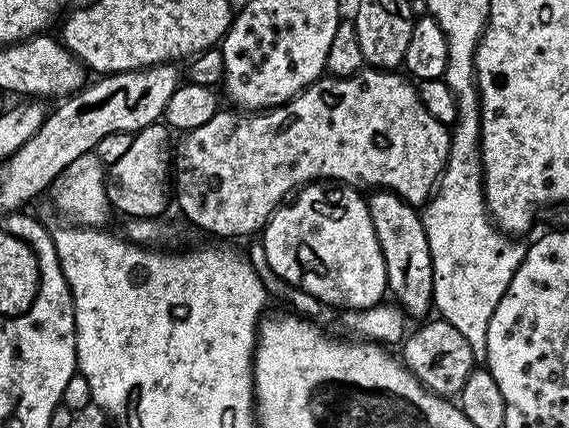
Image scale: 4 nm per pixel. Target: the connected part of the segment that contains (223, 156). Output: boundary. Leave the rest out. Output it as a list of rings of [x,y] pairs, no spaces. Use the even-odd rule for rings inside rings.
[[[366,66],[353,76],[330,76],[325,74],[311,87],[304,88],[289,103],[280,104],[278,108],[270,108],[264,112],[254,112],[252,114],[244,110],[228,111],[218,110],[215,118],[211,118],[211,122],[203,122],[203,126],[184,133],[180,137],[181,145],[178,148],[176,145],[175,155],[171,160],[171,168],[175,173],[175,204],[181,207],[182,214],[195,227],[202,228],[203,231],[210,232],[213,236],[249,236],[252,232],[260,233],[266,222],[271,219],[278,208],[282,207],[283,201],[294,189],[314,182],[336,182],[347,184],[350,188],[358,190],[394,192],[399,198],[403,198],[411,205],[424,206],[428,204],[434,188],[437,187],[437,181],[441,179],[441,171],[445,169],[447,154],[449,153],[450,129],[439,123],[427,110],[427,106],[423,106],[421,95],[417,92],[417,84],[397,70]]]

